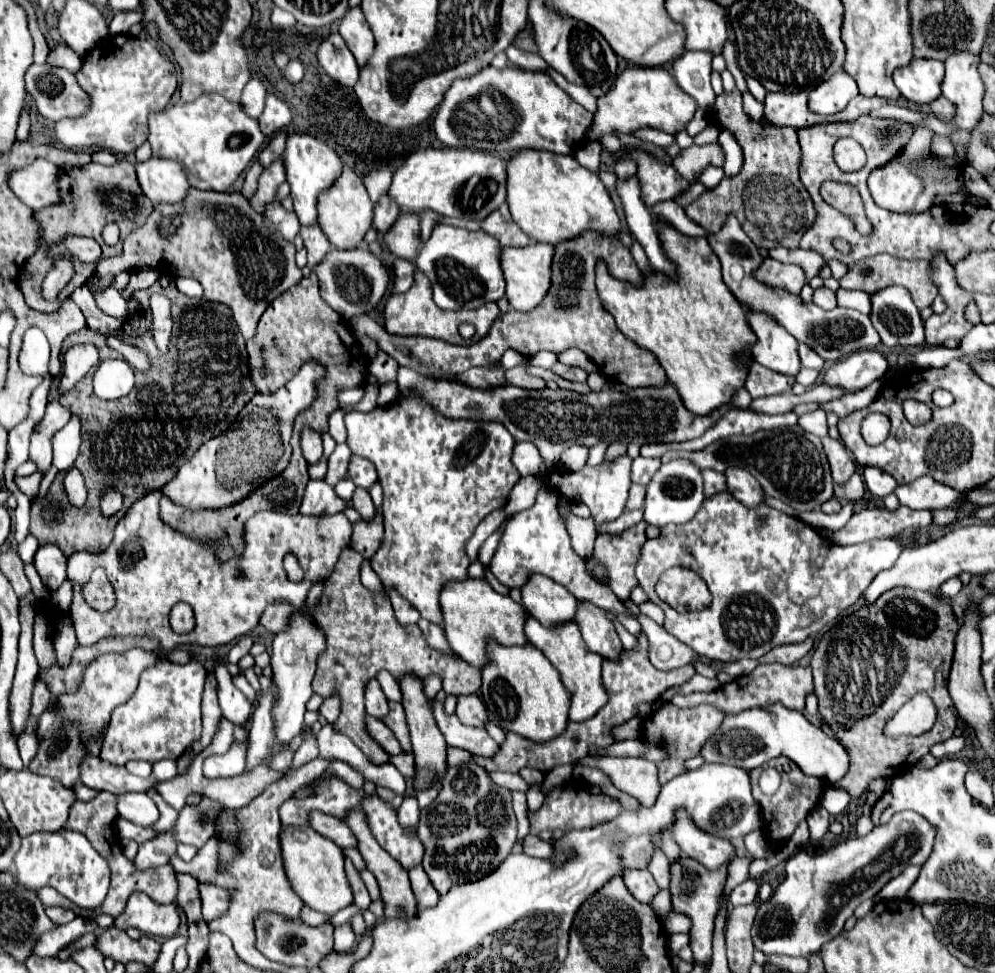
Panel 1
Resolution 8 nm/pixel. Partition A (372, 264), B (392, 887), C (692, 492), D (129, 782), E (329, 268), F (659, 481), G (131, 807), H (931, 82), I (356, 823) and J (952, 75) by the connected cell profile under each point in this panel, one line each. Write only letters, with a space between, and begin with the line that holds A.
A E
B I
C F
D
G
H
J

